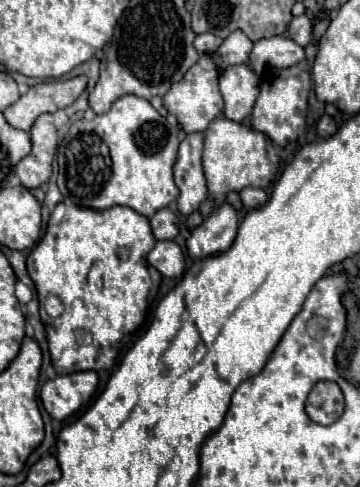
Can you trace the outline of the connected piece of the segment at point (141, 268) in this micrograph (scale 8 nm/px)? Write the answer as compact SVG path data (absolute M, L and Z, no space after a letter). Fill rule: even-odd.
M58 203L56 209L52 211L44 237L30 251L26 259L28 275L36 285L36 293L40 301L40 317L46 327L52 365L56 373L60 373L56 379L48 379L40 389L42 405L50 417L62 421L68 415L76 413L82 405L86 405L98 385L96 371L110 369L118 357L120 345L128 343L132 333L134 335L139 327L148 322L148 319L144 318L149 318L146 310L152 310L148 306L148 292L152 287L150 271L157 270L148 263L146 256L154 245L156 239L152 235L148 219L130 207L116 205L106 211L94 211L94 209L82 209L76 205ZM46 295L56 295L62 299L64 313L58 319L46 315L44 311Z

